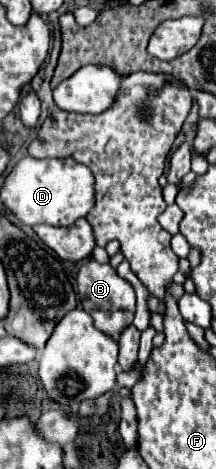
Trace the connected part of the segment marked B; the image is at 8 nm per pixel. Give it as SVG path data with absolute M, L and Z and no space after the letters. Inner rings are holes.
M95 259L85 261L81 265L81 269L79 269L79 275L77 275L77 293L79 293L81 307L85 311L89 311L89 315L95 321L95 325L101 331L105 331L107 335L113 335L117 339L119 333L123 331L123 327L133 323L133 313L135 313L133 287L129 285L129 281L121 279L117 275L117 271L109 263L101 265Z

